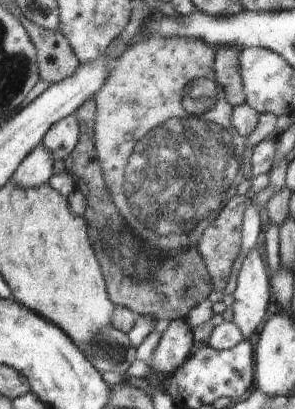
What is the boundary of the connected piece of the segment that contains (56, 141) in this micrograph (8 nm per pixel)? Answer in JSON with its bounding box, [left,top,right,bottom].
[43,113,79,159]

